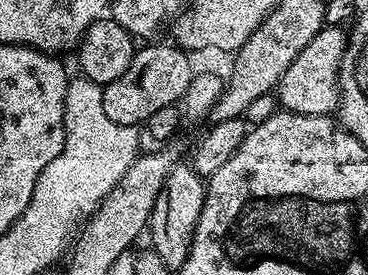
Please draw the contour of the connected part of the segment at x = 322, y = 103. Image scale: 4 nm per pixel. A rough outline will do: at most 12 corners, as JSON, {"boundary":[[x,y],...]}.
{"boundary":[[324,27],[278,80],[279,106],[325,117],[338,108],[347,34]]}

